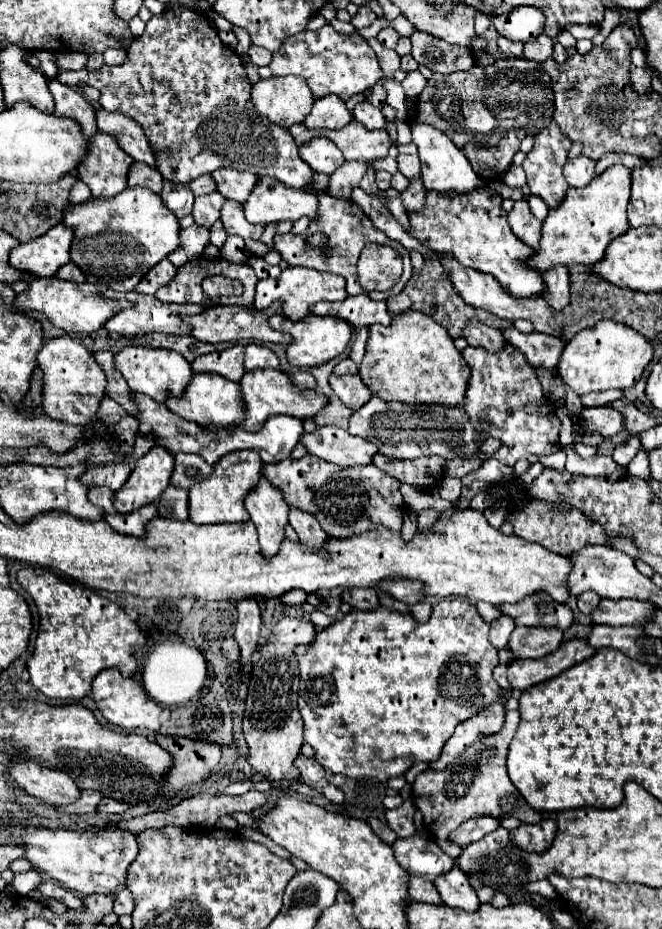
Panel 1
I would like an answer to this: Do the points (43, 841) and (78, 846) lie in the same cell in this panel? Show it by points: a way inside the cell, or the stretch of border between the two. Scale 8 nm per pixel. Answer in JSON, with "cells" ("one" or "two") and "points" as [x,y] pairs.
{"cells":"one","points":[[60,842]]}

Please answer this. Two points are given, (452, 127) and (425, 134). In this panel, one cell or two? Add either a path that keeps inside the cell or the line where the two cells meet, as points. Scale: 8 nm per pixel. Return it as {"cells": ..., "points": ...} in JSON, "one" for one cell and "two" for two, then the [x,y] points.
{"cells":"two","points":[[411,114],[420,122],[431,124],[445,133],[447,137],[450,137],[451,141],[461,149],[463,155],[470,161],[473,171],[486,183]]}

